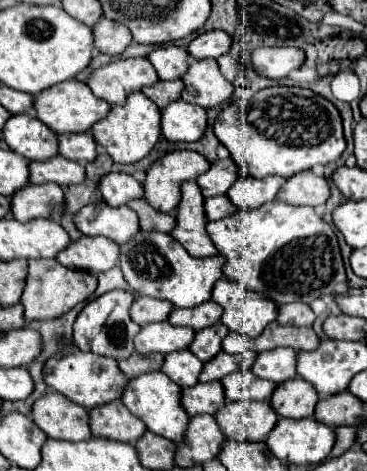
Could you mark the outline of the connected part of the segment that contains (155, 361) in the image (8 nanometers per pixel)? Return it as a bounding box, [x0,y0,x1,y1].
[117,352,163,378]

